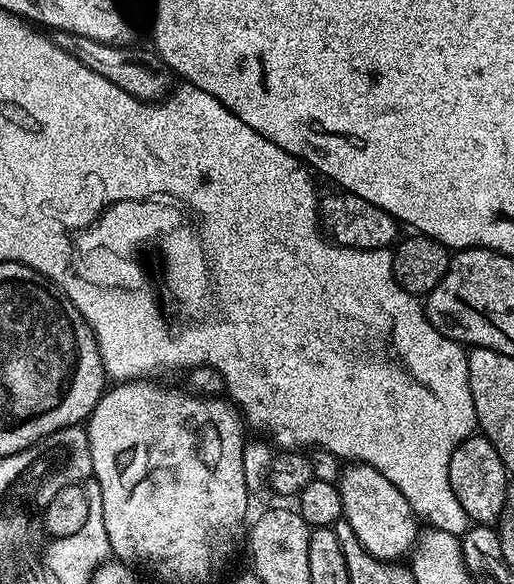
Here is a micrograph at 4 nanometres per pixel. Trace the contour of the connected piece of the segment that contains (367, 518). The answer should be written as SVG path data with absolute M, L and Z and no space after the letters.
M354 461L341 468L336 486L342 498L342 514L368 553L378 559L396 561L413 548L420 531L416 516L408 501L404 501L404 493L400 493L384 473L366 463Z

